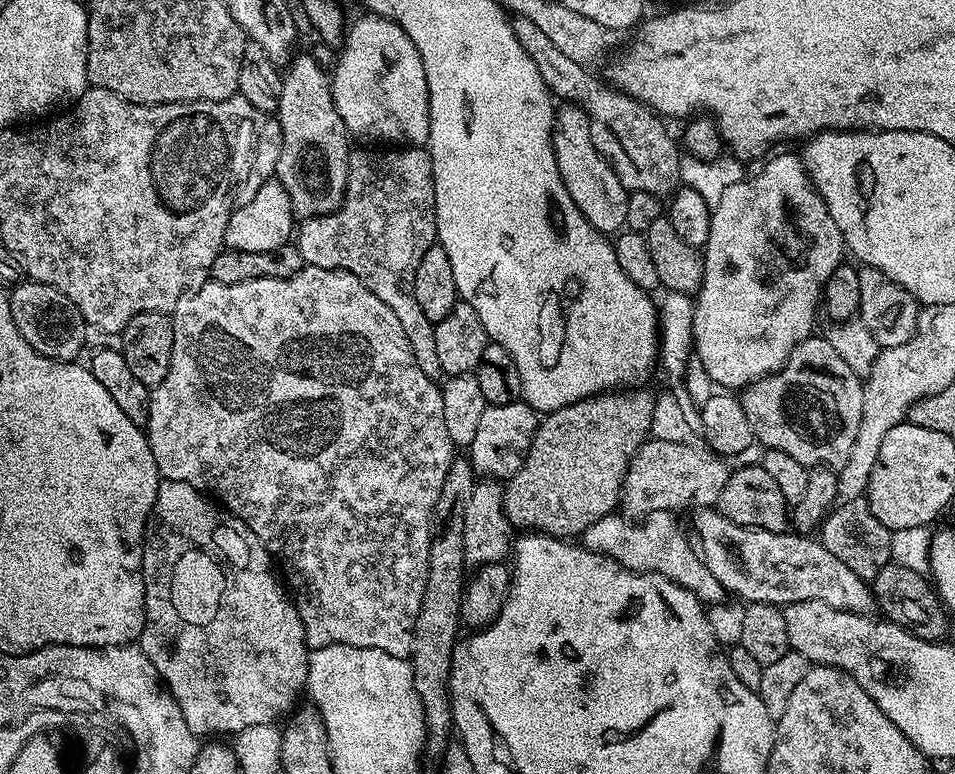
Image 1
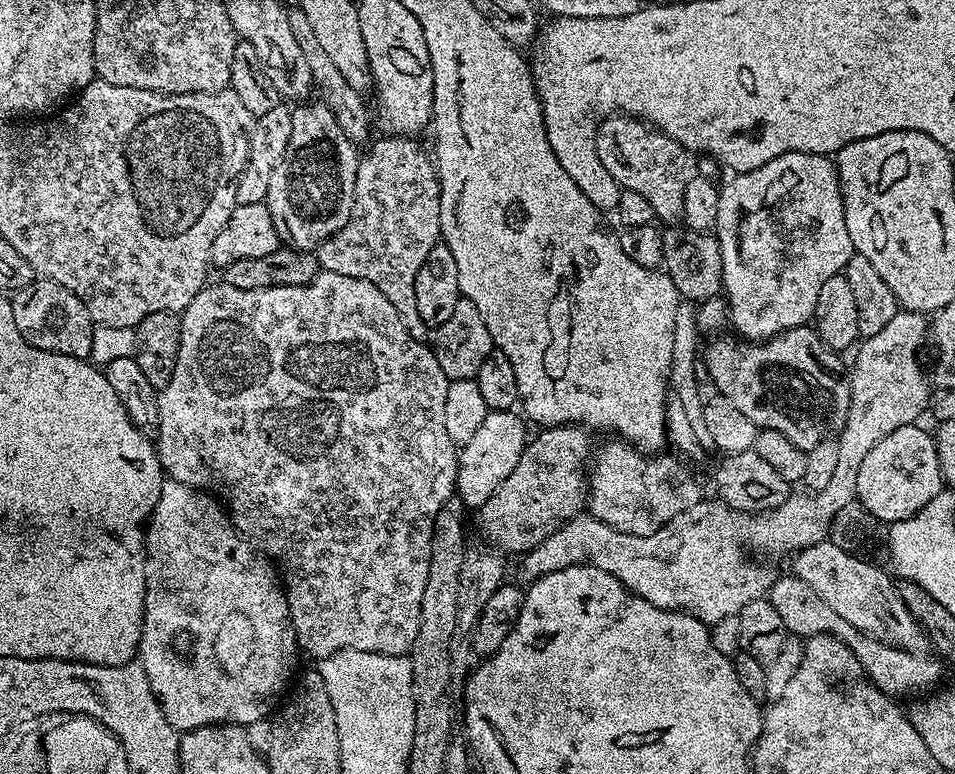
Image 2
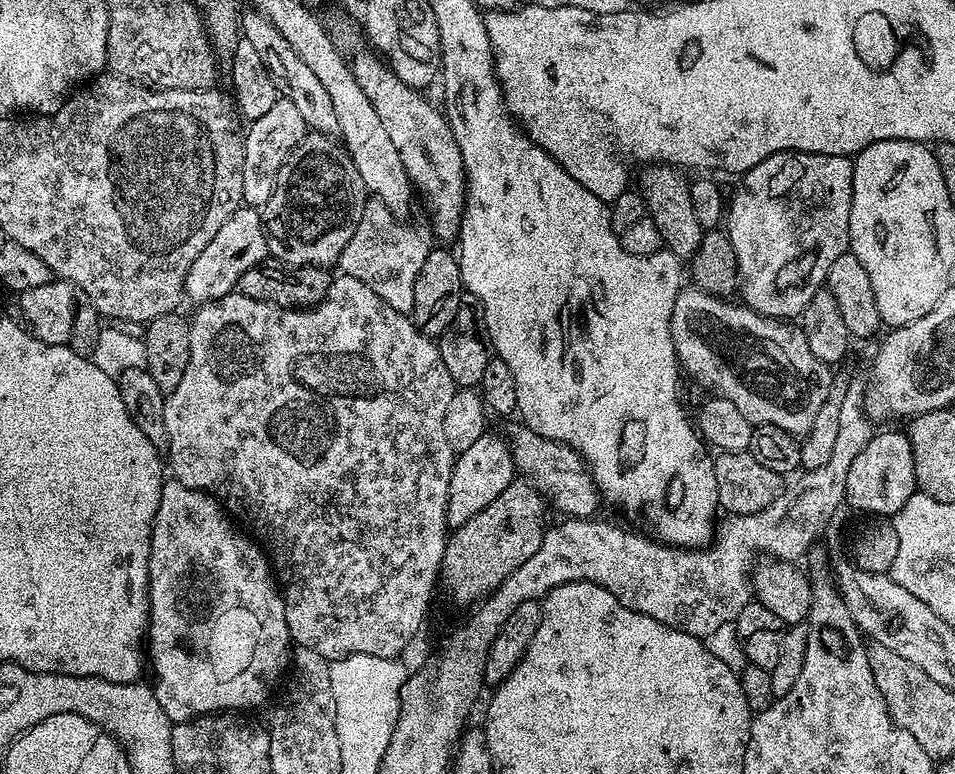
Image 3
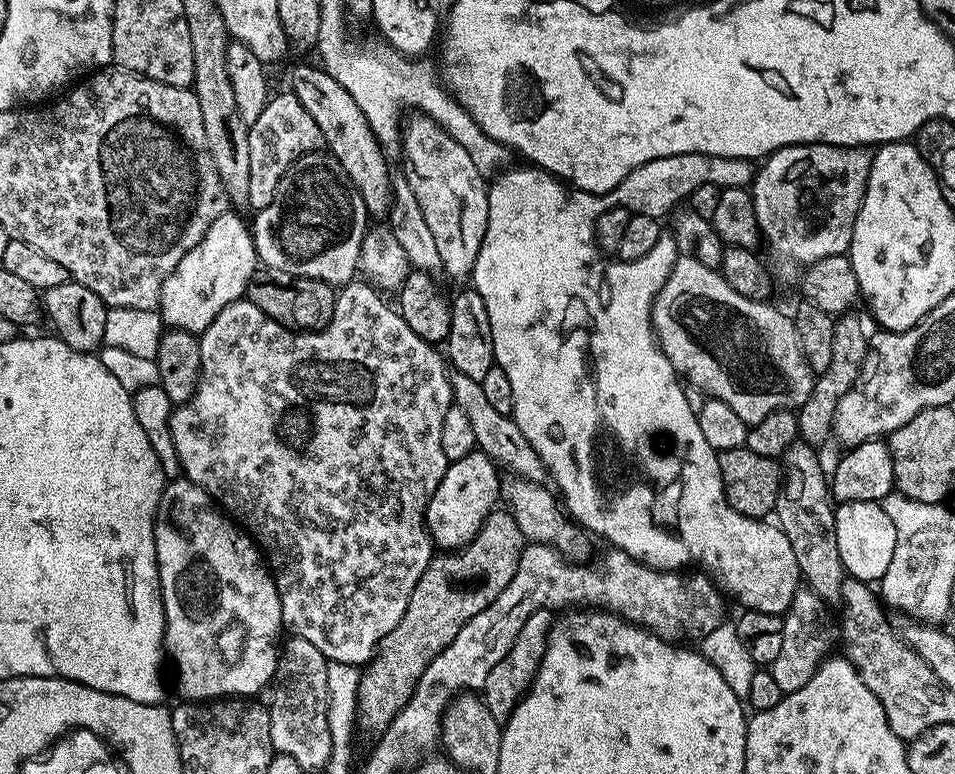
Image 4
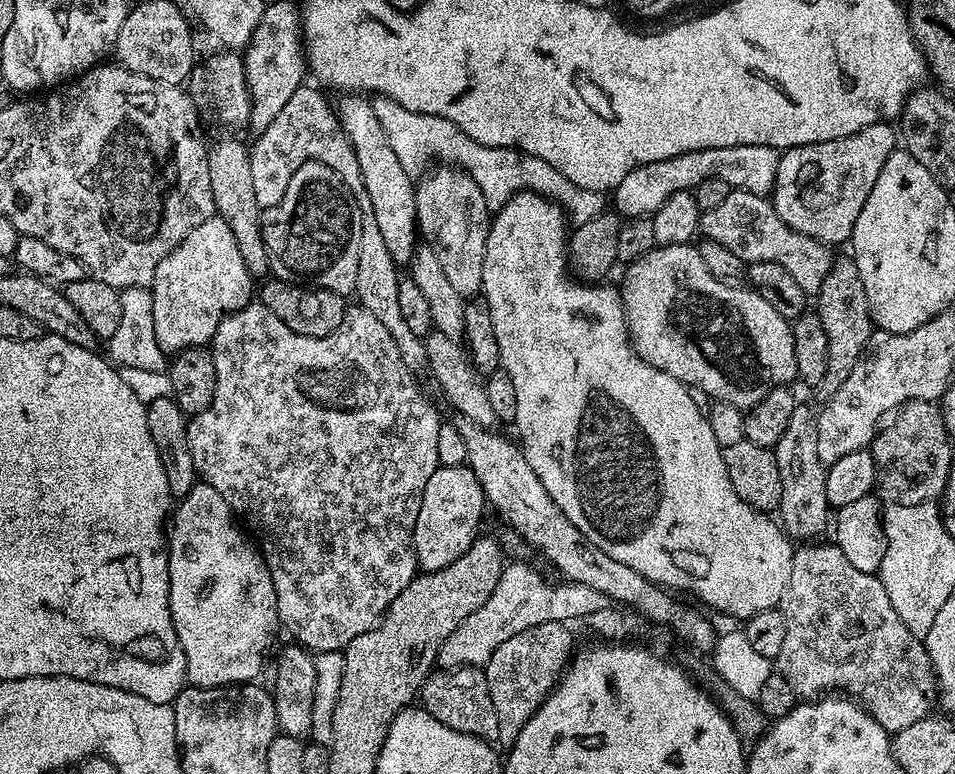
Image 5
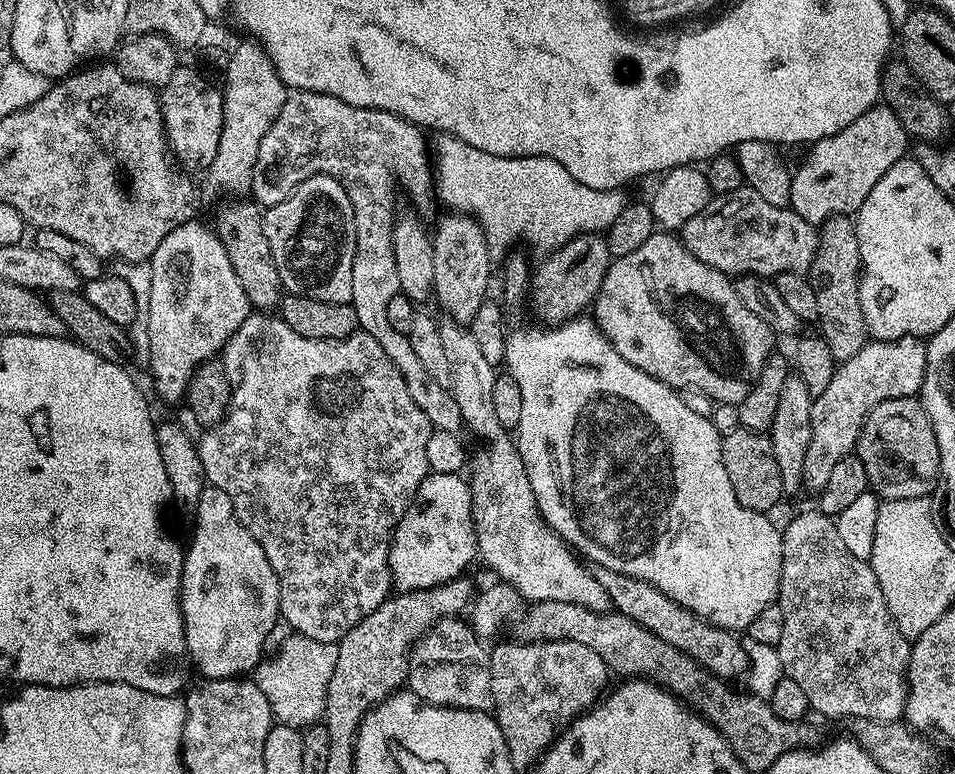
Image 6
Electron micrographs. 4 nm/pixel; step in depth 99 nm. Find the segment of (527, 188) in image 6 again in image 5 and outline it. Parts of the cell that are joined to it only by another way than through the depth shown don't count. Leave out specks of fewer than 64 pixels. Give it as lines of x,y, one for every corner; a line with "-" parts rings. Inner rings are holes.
376,96
372,100
372,109
378,118
378,126
382,126
382,134
386,134
386,142
390,142
390,150
394,150
402,170
406,170
408,176
423,177
429,167
427,164
437,156
448,163
445,165
455,166
467,172
470,178
474,178
474,182
478,182
478,186
484,192
489,209
492,210
500,209
507,200
517,196
519,192
537,192
539,196
560,205
573,225
590,222
590,218
598,218
606,211
605,193
574,186
574,182
570,182
566,174
558,174
558,170
554,170
550,162
542,162
542,158
534,158
530,154
519,152
516,148
482,146
482,142
474,142
470,134
458,130
454,122
406,110
398,106
398,102
385,96

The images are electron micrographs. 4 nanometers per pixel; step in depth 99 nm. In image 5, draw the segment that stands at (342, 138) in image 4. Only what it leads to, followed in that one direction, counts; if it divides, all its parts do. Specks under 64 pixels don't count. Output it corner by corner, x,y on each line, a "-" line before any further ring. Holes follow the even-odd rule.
344,94
339,99
335,101
334,111
346,138
352,143
352,149
356,151
358,170
370,198
374,222
378,222
378,230
382,230
382,242
386,242
386,250
390,250
390,258
397,266
411,265
418,247
416,184
413,177
402,170
394,150
390,150
390,142
386,142
386,134
382,134
382,126
378,126
372,100
360,94

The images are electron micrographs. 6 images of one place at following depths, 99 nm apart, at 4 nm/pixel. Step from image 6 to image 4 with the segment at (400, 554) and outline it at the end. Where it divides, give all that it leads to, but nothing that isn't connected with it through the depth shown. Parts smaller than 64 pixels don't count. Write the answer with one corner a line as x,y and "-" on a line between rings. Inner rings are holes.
479,450
466,454
466,458
458,458
449,463
442,482
438,482
438,490
434,490
426,512
428,532
437,549
464,548
477,536
478,530
501,499
500,474
502,472
496,461

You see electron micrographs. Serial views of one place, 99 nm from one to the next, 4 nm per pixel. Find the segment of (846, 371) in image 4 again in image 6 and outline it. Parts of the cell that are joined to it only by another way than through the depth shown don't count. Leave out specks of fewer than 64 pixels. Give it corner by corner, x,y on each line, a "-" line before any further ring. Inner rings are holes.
831,216
818,228
818,246
814,254
814,262
806,273
812,282
814,299
818,302
818,329
819,335
830,346
832,359
839,362
854,358
862,346
869,343
866,318
862,314
860,301
860,251
858,250
858,234
852,216

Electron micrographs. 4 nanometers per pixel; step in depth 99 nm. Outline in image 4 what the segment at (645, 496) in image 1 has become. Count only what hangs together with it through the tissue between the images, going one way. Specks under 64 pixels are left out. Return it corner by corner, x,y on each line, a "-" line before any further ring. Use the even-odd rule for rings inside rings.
453,371
451,378
452,399
455,407
461,408
470,418
477,449
485,452
491,460
496,461
497,465
500,465
503,469
509,468
507,471
511,475
520,476
524,480
532,480
536,484
544,484
546,469
542,458
538,458
534,446
530,446
530,442
526,442
526,434
522,434
522,430
518,430
518,426
512,421
512,417
506,414
498,414
498,410
494,410
494,406
490,406
480,381
474,378
466,378
466,374
458,371

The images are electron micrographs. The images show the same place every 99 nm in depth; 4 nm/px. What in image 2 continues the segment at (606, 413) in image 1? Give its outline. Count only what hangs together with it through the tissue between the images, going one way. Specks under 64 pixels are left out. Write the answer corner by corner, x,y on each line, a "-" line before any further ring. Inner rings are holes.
562,424
558,428
541,427
537,432
540,433
529,439
522,458
518,458
518,466
514,466
506,482
502,482
502,486
498,486
498,490
494,490
478,510
480,528
492,543
488,544
504,554
529,552
546,542
546,538
550,538
550,534
566,521
576,519
586,508
586,465
594,452
593,437
574,424

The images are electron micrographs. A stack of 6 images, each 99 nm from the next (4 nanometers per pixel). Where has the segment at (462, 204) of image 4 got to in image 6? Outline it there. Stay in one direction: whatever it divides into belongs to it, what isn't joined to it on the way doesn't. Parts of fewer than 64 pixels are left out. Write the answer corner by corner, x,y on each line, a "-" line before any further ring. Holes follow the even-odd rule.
467,214
448,215
452,216
442,217
436,224
436,232
434,228
434,231
431,233
432,249
434,250
434,282
436,283
434,296
435,299
440,299
442,307
448,308
447,315
451,319
468,326
471,325
478,306
482,306
482,302
489,299
488,283
492,280
492,264
494,264
494,258
488,253
486,234
475,216
469,216

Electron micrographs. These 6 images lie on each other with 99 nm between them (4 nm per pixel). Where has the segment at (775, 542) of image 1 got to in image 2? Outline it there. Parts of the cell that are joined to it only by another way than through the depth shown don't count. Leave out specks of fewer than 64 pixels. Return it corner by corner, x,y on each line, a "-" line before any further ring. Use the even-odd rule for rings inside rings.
824,539
821,544
795,553
791,557
791,575
797,576
838,614
838,618
846,618
853,630
866,634
883,644
901,648
917,654
929,647
928,635
914,618
900,597
897,581
887,576
876,564
863,560
856,552
842,550
842,546
834,546
831,539

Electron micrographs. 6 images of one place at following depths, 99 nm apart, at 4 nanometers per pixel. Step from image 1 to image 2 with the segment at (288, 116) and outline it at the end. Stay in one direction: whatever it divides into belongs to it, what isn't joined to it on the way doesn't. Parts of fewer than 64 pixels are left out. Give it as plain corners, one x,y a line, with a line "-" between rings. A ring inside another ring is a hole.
300,102
292,108
290,142
282,162
270,174
266,201
277,241
297,252
319,248
326,238
338,234
350,222
350,210
354,210
357,145
346,138
327,104
312,103

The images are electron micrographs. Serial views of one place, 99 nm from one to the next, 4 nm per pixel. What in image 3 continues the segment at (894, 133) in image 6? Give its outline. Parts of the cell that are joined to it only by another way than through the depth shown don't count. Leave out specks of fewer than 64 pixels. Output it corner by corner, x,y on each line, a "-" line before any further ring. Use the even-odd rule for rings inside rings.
776,152
739,177
740,185
726,204
726,231
730,246
734,246
740,275
738,292
741,297
744,295
742,300
747,307
763,316
796,318
806,310
810,298
821,291
830,266
850,248
852,165
853,161
847,156

